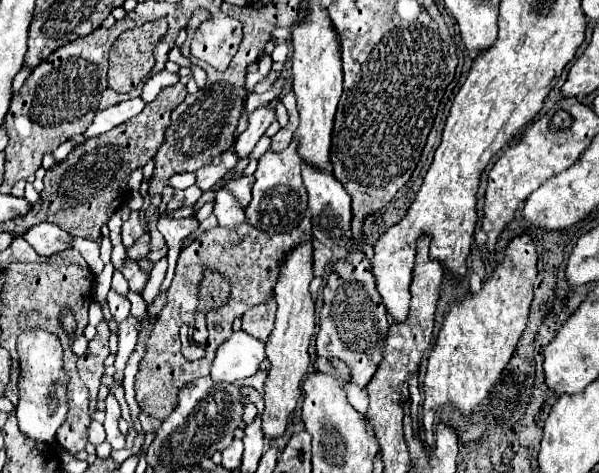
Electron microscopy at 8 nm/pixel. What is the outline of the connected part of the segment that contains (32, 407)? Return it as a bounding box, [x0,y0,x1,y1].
[16,329,68,443]

